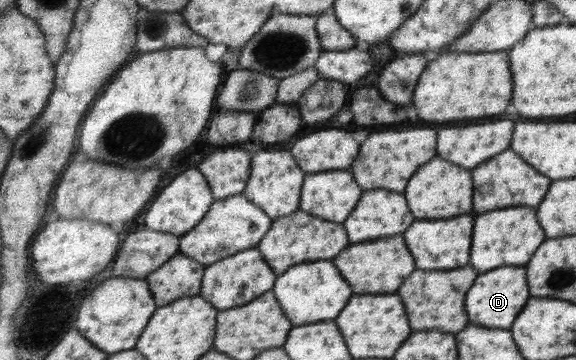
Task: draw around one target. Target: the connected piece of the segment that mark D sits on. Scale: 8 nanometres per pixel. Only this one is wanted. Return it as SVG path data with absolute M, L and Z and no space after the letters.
M501 267L489 273L483 273L473 289L467 295L467 309L471 323L485 325L485 327L499 327L499 329L511 329L517 315L523 311L523 307L529 301L529 283L527 283L527 269L525 267Z

